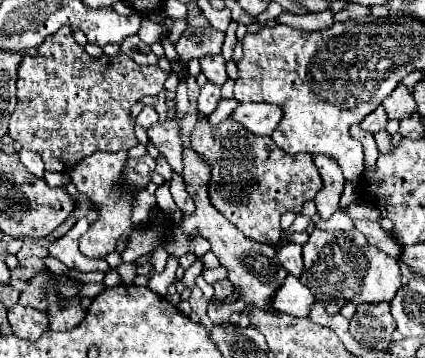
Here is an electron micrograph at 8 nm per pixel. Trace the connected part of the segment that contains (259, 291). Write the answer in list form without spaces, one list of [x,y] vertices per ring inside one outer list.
[[[193,149],[183,151],[183,163],[185,163],[185,171],[183,171],[185,187],[187,187],[187,193],[191,195],[191,199],[195,201],[197,209],[191,215],[191,219],[181,221],[181,229],[187,235],[197,231],[201,237],[205,237],[211,243],[211,251],[217,255],[219,263],[227,269],[227,279],[239,289],[239,301],[235,301],[235,305],[220,305],[212,301],[209,302],[208,316],[217,325],[229,321],[231,313],[245,309],[245,305],[255,305],[255,307],[261,307],[261,309],[275,313],[275,309],[271,307],[271,295],[279,289],[279,285],[283,285],[283,281],[287,277],[287,271],[279,265],[277,249],[271,245],[251,241],[249,237],[239,233],[239,229],[235,229],[235,225],[231,225],[219,211],[213,209],[213,205],[209,201],[209,193],[207,193],[207,185],[211,179],[209,165]]]

